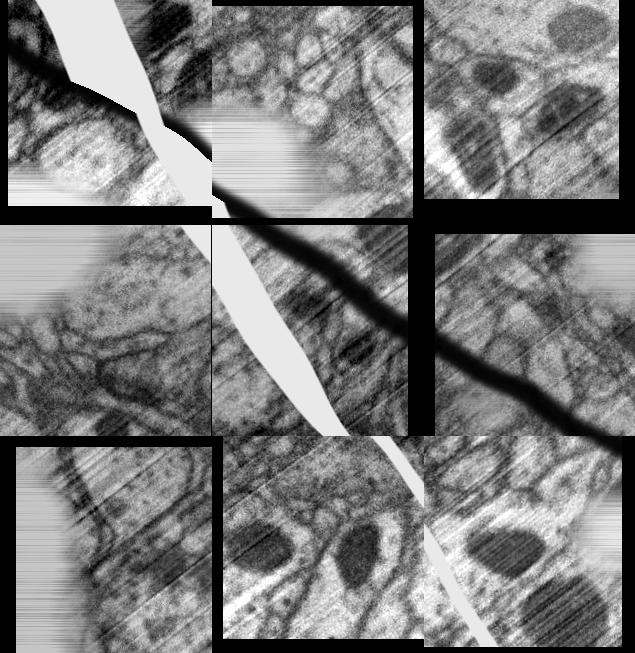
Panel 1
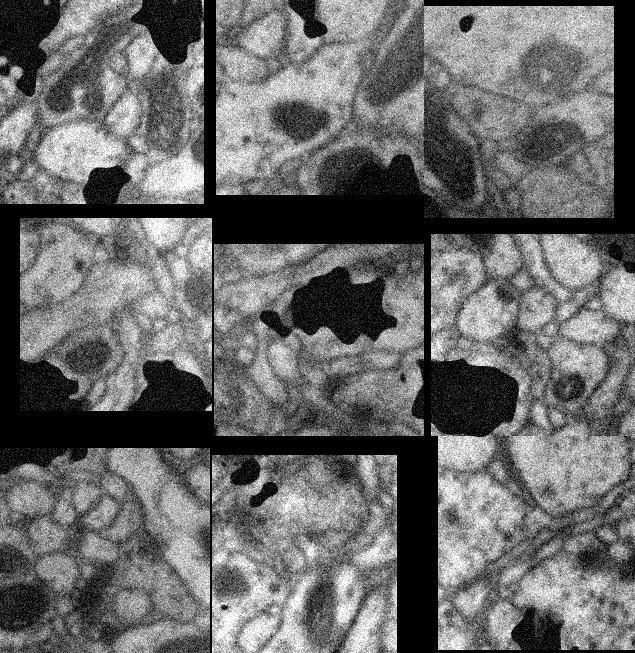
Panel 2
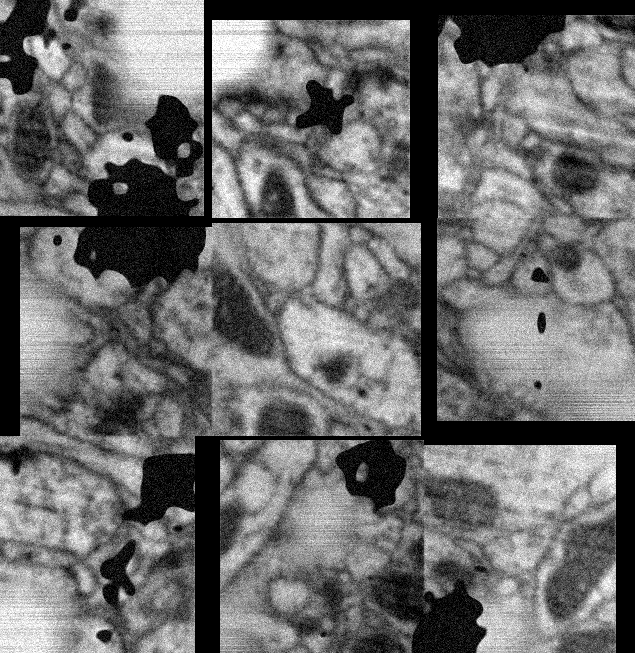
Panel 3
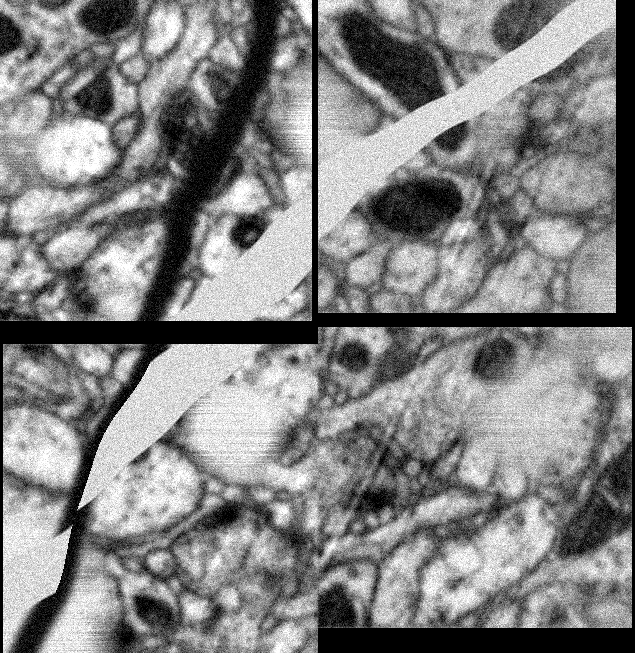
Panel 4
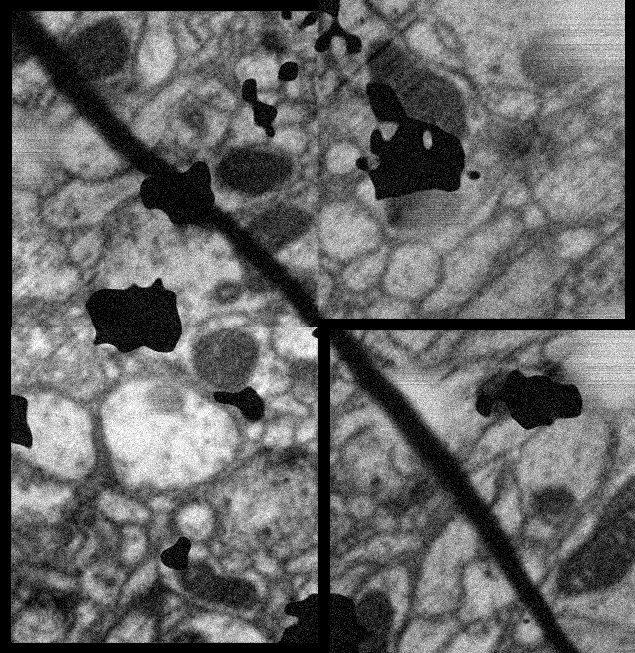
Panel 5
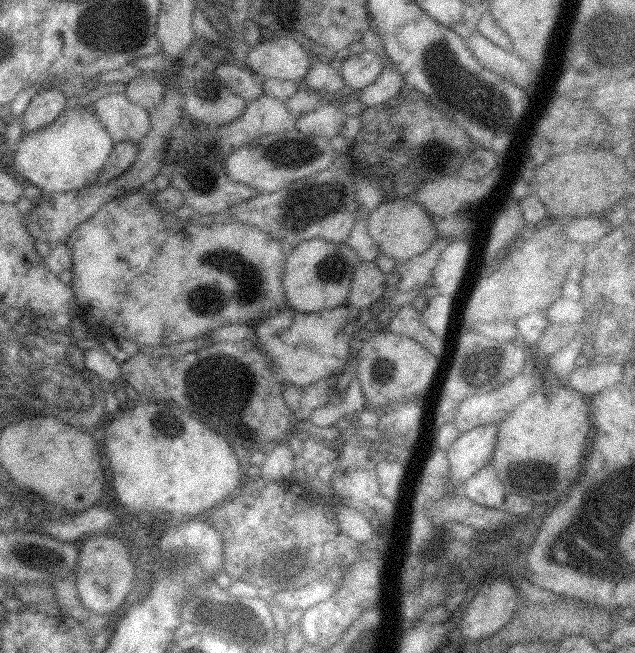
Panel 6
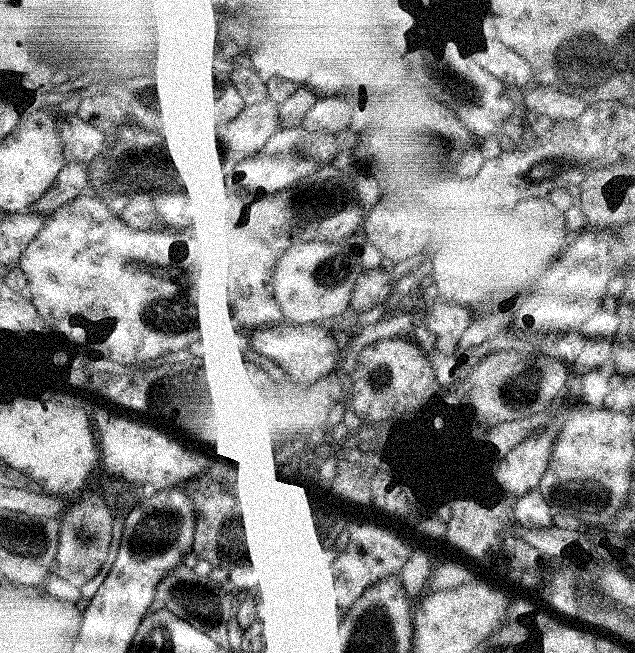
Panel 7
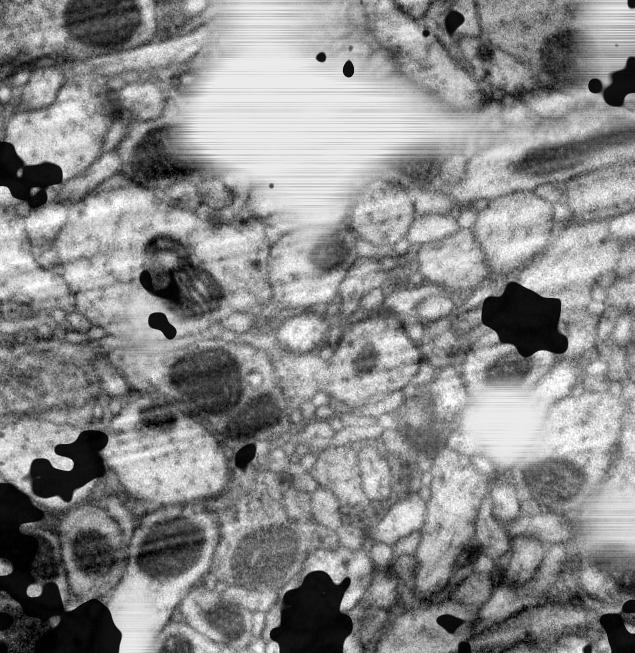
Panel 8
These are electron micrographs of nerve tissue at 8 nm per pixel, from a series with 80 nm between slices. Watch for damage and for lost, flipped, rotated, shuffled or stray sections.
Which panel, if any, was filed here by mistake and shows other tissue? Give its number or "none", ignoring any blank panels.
none

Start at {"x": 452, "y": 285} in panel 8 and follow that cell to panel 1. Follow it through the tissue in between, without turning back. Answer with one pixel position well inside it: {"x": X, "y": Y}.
{"x": 394, "y": 300}

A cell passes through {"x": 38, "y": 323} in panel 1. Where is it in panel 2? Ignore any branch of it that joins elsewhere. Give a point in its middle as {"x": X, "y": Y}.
{"x": 285, "y": 362}

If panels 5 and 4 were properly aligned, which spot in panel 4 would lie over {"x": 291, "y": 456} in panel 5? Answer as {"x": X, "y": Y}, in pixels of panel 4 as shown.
{"x": 256, "y": 509}

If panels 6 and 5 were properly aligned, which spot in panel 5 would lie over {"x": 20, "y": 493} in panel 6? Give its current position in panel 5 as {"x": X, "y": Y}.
{"x": 22, "y": 473}

